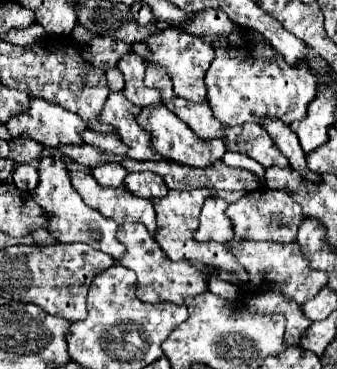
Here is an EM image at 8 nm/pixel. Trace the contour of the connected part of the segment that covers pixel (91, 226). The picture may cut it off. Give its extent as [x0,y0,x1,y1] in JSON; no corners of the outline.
[33,157,125,261]

